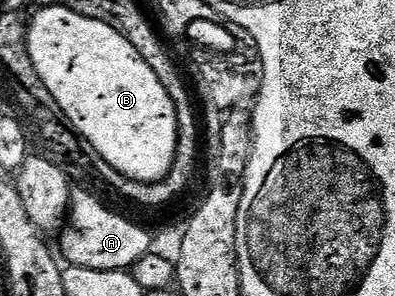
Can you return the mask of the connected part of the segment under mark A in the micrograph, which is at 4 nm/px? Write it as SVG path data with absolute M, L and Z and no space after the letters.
M75 188L70 195L70 207L68 210L69 224L74 224L74 229L63 228L60 233L62 237L62 253L66 256L65 264L67 266L88 267L96 271L123 271L129 270L146 253L150 252L150 242L152 238L151 231L141 229L134 221L129 221L126 217L121 217L118 213L113 213L106 205L101 205L92 194L86 189Z

